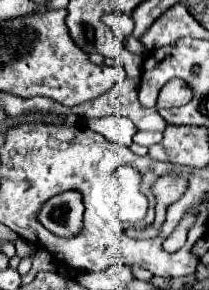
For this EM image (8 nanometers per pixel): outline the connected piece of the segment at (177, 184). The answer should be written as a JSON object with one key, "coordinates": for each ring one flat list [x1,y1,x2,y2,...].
{"coordinates":[[160,177,152,188,152,192,157,200,153,224,144,230,128,229,126,234,131,238,140,240,155,237,155,233,158,233,158,230,166,221,166,208,180,199,186,189,187,181,182,177]]}

